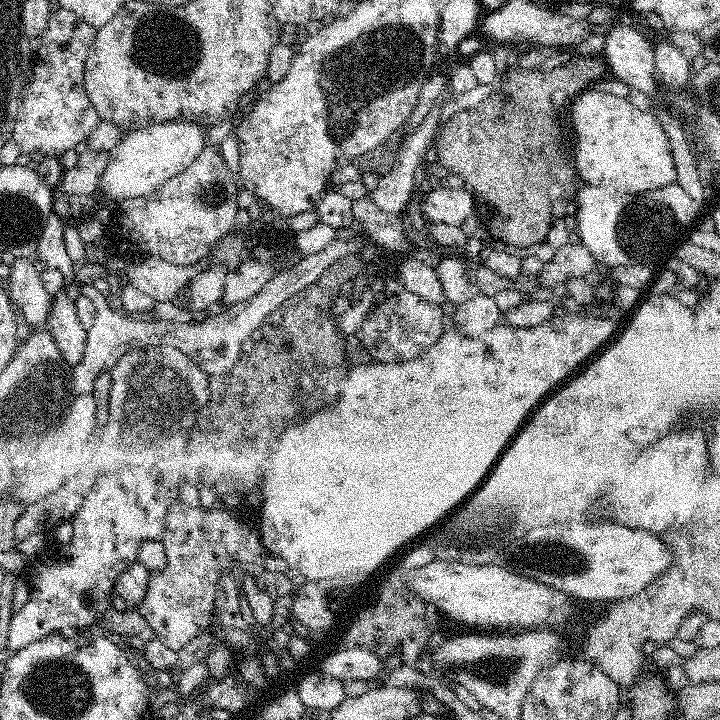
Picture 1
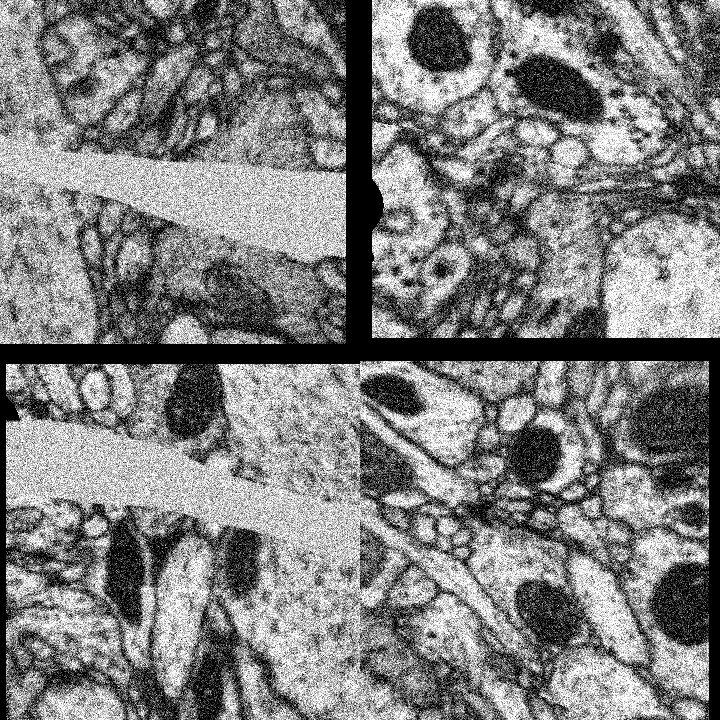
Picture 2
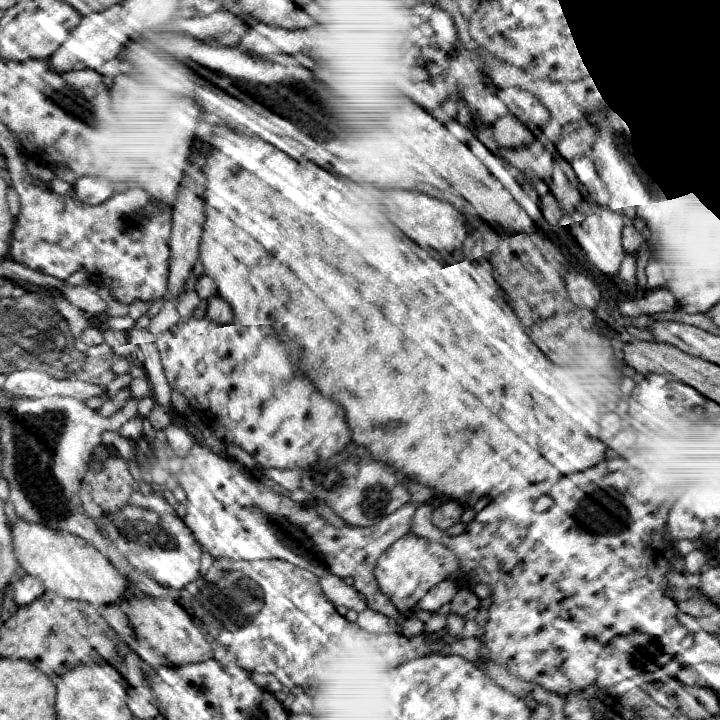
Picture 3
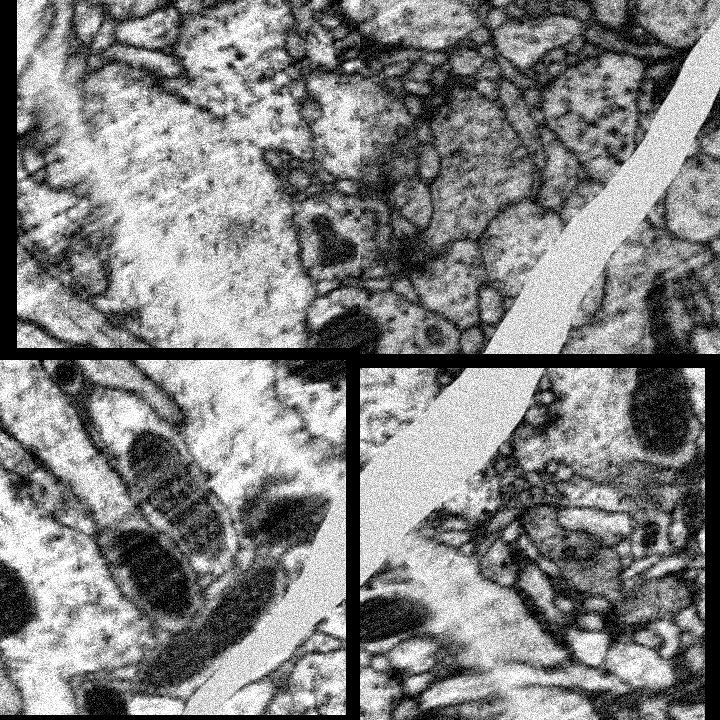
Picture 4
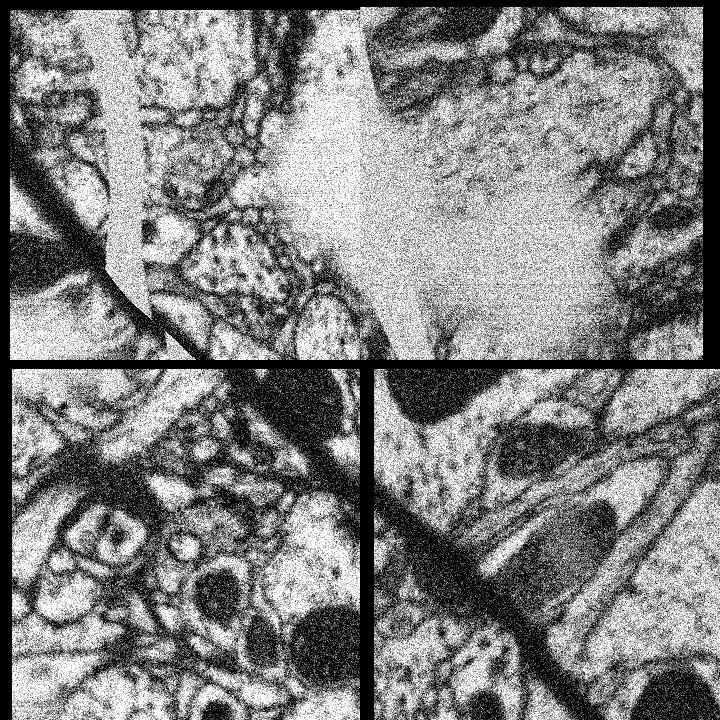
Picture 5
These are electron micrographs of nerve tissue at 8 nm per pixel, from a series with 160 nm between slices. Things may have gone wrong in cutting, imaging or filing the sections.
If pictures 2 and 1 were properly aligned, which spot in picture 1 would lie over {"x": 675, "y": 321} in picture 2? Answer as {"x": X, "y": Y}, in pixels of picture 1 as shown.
{"x": 338, "y": 511}

